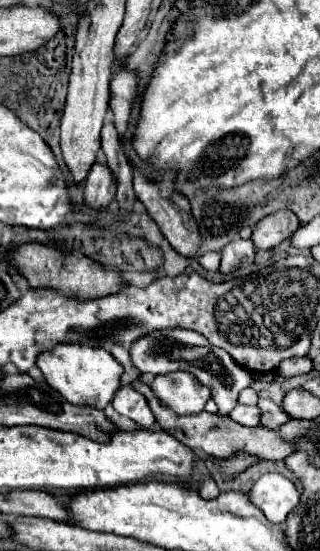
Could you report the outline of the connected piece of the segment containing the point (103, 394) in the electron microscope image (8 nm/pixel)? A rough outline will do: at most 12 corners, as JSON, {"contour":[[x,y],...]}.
{"contour":[[54,347],[36,363],[66,401],[104,409],[122,365],[104,349]]}

